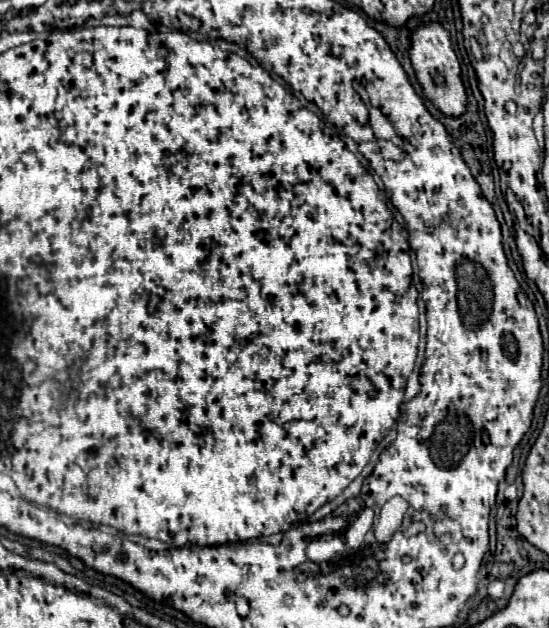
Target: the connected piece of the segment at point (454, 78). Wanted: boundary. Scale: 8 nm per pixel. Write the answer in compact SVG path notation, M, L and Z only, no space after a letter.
M432 22L432 24L424 24L420 28L416 28L416 32L412 34L412 50L410 50L410 60L416 72L418 82L422 84L422 90L426 94L426 98L446 116L450 118L460 118L468 108L466 108L466 90L460 78L460 62L454 54L452 42L448 32Z

